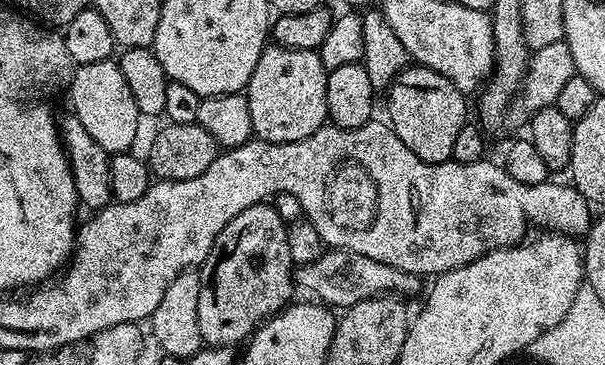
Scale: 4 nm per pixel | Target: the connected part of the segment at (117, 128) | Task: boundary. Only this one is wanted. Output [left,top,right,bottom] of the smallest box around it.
[71,59,142,154]

